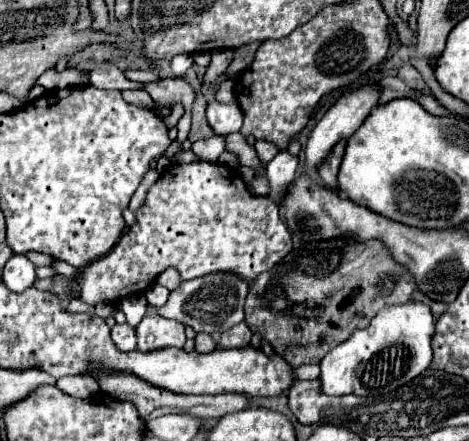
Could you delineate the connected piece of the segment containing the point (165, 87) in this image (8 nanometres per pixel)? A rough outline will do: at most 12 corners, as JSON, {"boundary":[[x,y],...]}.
{"boundary":[[171,77],[147,83],[155,105],[183,105],[176,138],[183,143],[191,128],[195,89],[185,79]]}

